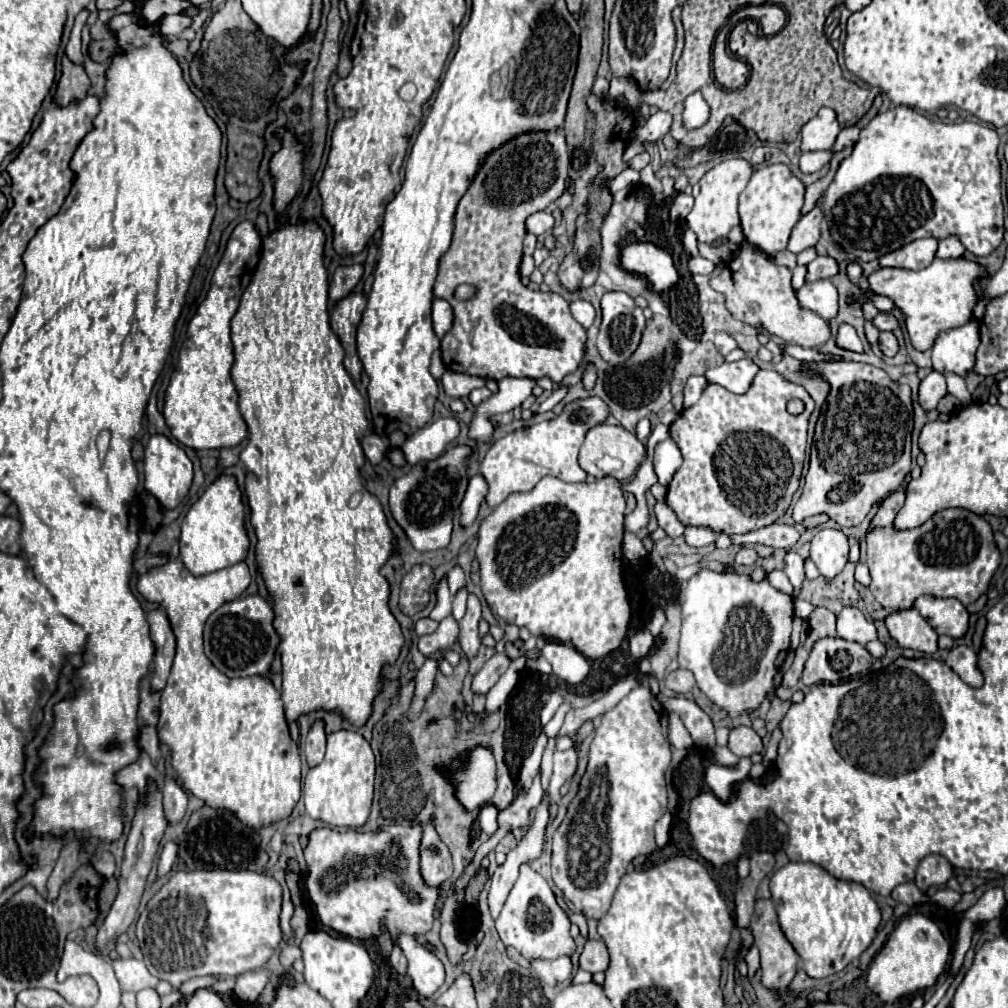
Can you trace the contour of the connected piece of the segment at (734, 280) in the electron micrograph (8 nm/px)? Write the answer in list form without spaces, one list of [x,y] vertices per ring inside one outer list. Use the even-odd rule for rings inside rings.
[[[747,240],[739,244],[735,256],[729,262],[721,264],[721,274],[713,276],[709,286],[725,296],[725,308],[735,320],[755,328],[765,328],[769,334],[779,336],[791,344],[817,348],[831,336],[827,322],[819,314],[799,306],[797,294],[791,286],[791,270],[773,264],[771,258],[767,258]]]

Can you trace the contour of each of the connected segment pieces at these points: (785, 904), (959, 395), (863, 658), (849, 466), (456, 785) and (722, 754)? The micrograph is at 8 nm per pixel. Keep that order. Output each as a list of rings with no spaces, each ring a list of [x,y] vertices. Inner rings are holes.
[[[789,862],[771,876],[769,888],[777,902],[781,930],[801,956],[801,968],[811,978],[841,972],[875,938],[881,912],[869,890],[857,882],[837,880],[811,862]]]
[[[954,373],[946,374],[945,378],[948,393],[954,395],[963,407],[970,406],[973,403],[973,399],[964,379]]]
[[[821,638],[803,670],[803,684],[811,686],[815,682],[843,682],[853,674],[869,670],[873,656],[865,646],[857,642],[847,642],[841,638]]]
[[[833,362],[833,364],[823,364],[821,372],[825,374],[825,378],[831,384],[831,396],[827,398],[827,402],[823,404],[820,416],[816,423],[815,435],[821,435],[817,440],[813,440],[813,450],[810,452],[809,469],[807,476],[805,476],[805,486],[803,486],[803,496],[797,500],[795,508],[793,508],[793,520],[797,524],[801,524],[805,518],[815,516],[815,514],[829,514],[831,520],[835,520],[841,526],[857,526],[863,522],[863,518],[869,514],[869,510],[879,504],[887,494],[895,492],[905,476],[911,470],[911,430],[913,430],[913,406],[911,406],[911,388],[893,382],[887,372],[883,372],[881,368],[875,368],[871,364],[859,364],[859,362]]]
[[[475,746],[467,752],[465,766],[447,778],[465,812],[483,808],[497,790],[493,752],[487,746]]]
[[[715,746],[713,754],[715,754],[715,760],[717,760],[721,766],[735,766],[735,764],[739,762],[739,758],[737,758],[727,746]]]

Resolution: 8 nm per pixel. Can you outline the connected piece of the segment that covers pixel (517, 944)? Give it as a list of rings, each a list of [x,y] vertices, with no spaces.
[[[521,866],[521,874],[505,900],[505,906],[495,920],[497,934],[505,946],[513,946],[517,952],[521,952],[527,960],[535,958],[557,958],[557,956],[571,956],[577,946],[575,940],[569,934],[571,920],[567,912],[557,904],[557,898],[553,890],[549,888],[547,880],[531,870],[529,866]]]

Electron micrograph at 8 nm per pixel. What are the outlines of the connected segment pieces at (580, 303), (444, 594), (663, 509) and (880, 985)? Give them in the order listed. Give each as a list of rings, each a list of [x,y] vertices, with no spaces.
[[[573,300],[571,304],[571,314],[573,318],[583,326],[583,328],[589,328],[595,320],[595,308],[589,300]]]
[[[443,578],[443,580],[437,584],[435,594],[437,594],[437,604],[435,604],[435,608],[431,610],[429,618],[441,622],[443,618],[447,618],[447,616],[451,614],[451,592],[449,592],[449,588],[447,588],[447,578]]]
[[[657,502],[657,506],[655,506],[655,516],[657,516],[659,526],[667,532],[667,536],[677,538],[677,536],[683,534],[685,526],[679,522],[679,518],[675,516],[675,512],[673,512],[665,502]]]
[[[919,913],[906,915],[867,968],[867,988],[879,1000],[895,1002],[903,994],[931,988],[939,974],[948,967],[950,956],[951,946],[931,918]]]

